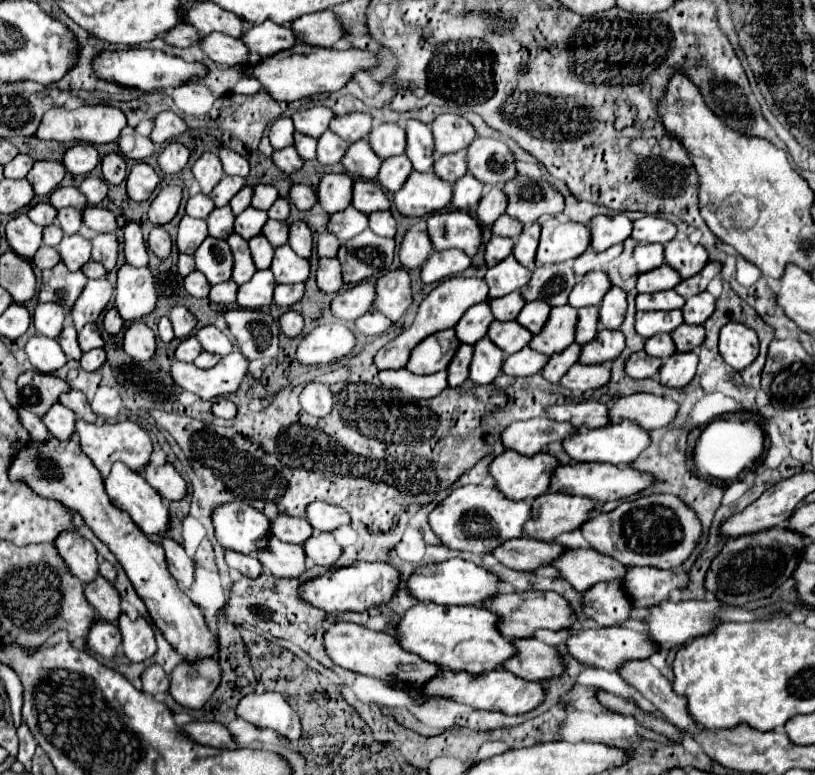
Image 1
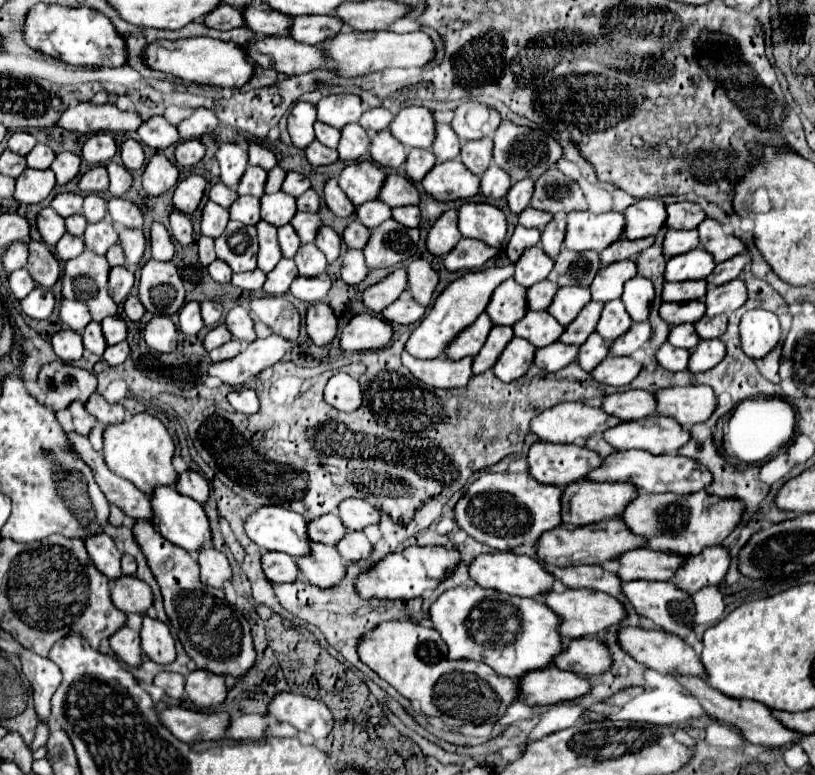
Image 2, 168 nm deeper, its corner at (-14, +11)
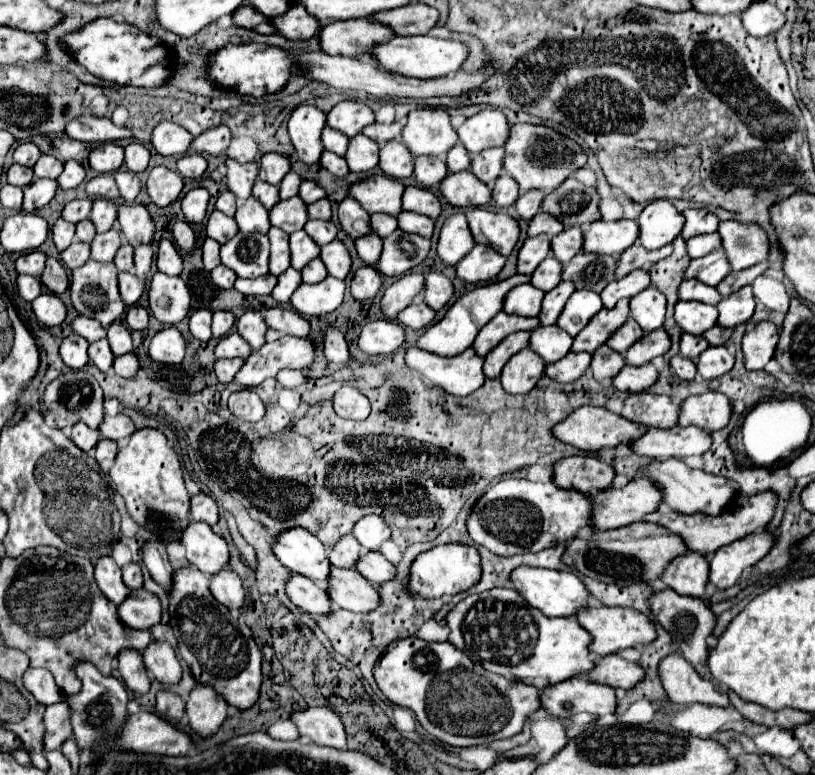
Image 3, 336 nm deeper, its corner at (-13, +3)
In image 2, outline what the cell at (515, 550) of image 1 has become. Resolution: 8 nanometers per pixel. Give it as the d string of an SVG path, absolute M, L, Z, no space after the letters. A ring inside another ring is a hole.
M612 518L606 522L606 528L598 526L578 526L574 530L566 526L556 526L544 532L536 544L538 560L552 564L552 566L574 566L574 564L602 564L604 560L614 560L622 552L634 550L644 546L646 540L642 536L634 536L620 518Z

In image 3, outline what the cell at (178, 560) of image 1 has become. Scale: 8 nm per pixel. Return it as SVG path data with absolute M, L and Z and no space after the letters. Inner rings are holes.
M225 568L211 578L211 594L219 604L227 606L229 610L239 610L245 602L243 582L231 568Z

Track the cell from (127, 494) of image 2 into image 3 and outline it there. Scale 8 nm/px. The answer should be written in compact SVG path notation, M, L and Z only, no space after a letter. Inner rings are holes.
M147 540L143 548L143 564L147 566L151 578L169 594L173 590L173 570L167 560L165 544L159 540Z

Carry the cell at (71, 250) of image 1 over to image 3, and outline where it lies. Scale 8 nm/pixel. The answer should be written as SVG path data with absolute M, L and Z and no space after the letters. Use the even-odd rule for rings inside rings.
M111 228L105 234L97 234L91 242L91 258L99 260L99 262L113 262L115 252L121 246L121 234Z

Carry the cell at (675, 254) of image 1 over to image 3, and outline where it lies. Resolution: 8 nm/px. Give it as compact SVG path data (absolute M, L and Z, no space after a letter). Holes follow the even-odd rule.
M727 220L721 222L719 234L723 238L723 248L727 250L727 260L733 270L745 270L767 260L769 256L769 238L759 224Z

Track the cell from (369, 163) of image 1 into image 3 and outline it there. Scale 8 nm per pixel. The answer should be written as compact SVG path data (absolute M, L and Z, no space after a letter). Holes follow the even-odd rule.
M391 140L381 148L379 168L397 180L405 180L413 176L413 154L405 148L403 142Z

